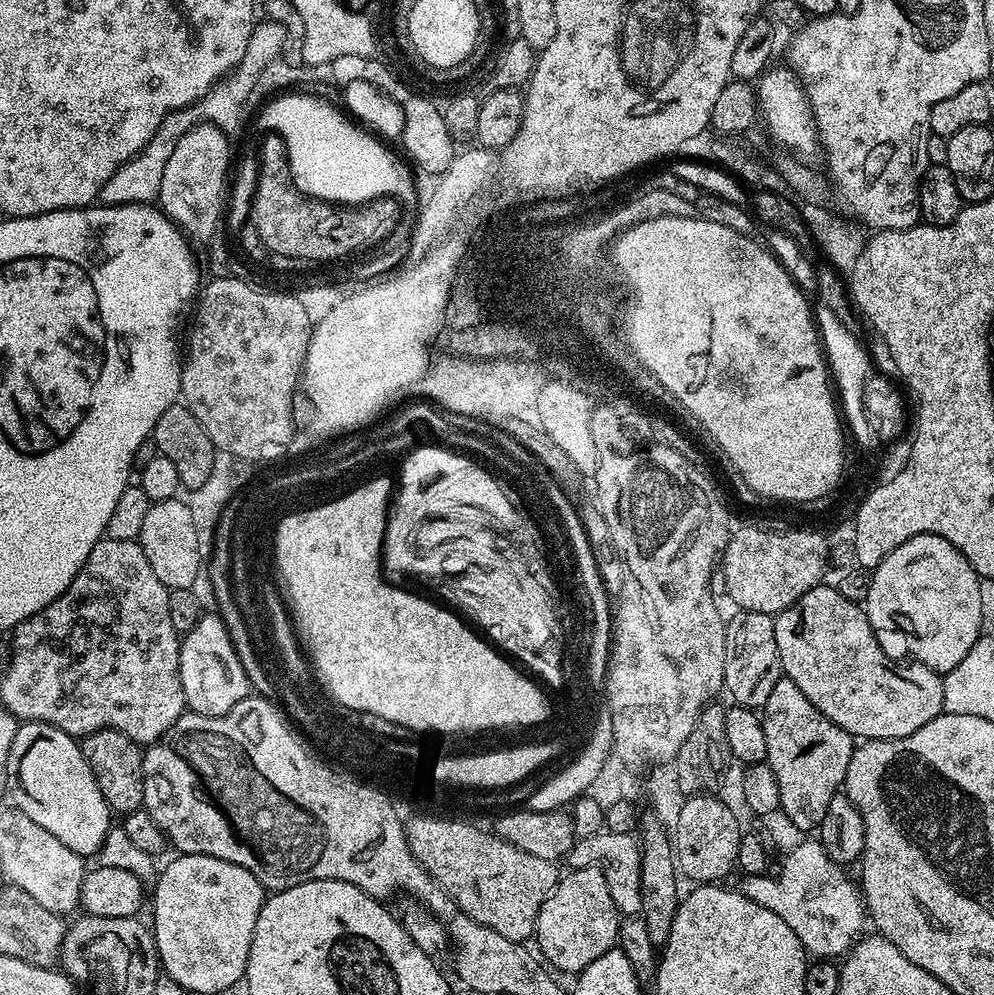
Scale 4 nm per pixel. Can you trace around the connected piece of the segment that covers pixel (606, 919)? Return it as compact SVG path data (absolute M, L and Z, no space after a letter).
M598 867L572 868L557 879L554 890L538 910L535 947L538 952L540 947L539 955L557 973L578 974L590 966L594 958L602 958L606 950L617 947L621 923L622 913L614 906L614 898L610 898L610 886L606 886L602 870Z

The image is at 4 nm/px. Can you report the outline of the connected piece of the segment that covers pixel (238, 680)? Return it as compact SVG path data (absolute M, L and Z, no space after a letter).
M204 614L193 629L183 633L180 641L180 681L185 705L203 716L226 714L250 694L250 681L235 652L223 615Z

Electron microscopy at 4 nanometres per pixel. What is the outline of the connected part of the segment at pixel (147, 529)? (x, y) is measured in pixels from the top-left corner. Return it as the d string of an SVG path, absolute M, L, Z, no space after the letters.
M180 498L155 501L142 522L138 543L142 546L150 567L154 569L158 582L162 582L170 590L192 587L194 578L202 568L202 546L198 542L198 533L194 528L191 503L183 504Z

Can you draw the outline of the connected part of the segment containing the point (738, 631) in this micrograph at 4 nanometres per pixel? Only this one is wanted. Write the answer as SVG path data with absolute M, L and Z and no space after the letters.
M743 610L735 613L737 616L728 616L724 625L724 641L726 642L726 662L724 663L723 691L732 695L733 705L763 709L766 698L770 698L770 690L782 679L778 642L776 641L776 622L767 612L746 612Z

